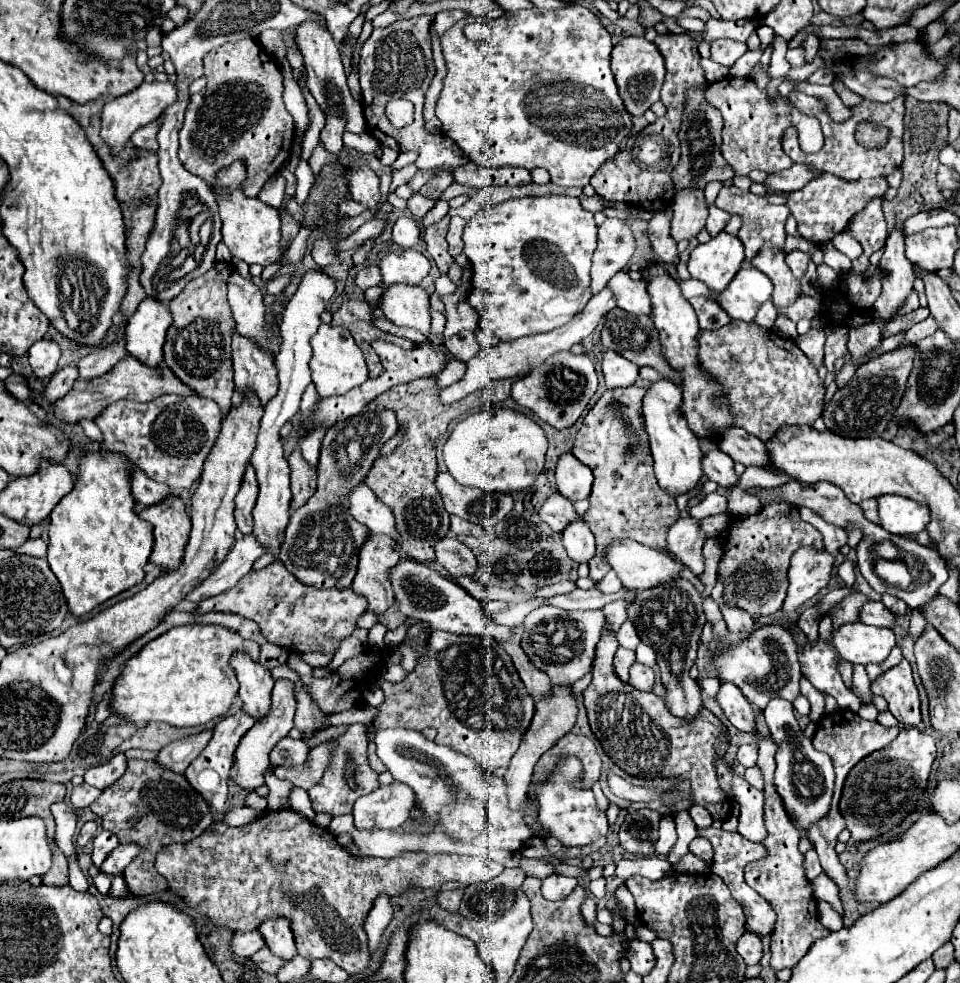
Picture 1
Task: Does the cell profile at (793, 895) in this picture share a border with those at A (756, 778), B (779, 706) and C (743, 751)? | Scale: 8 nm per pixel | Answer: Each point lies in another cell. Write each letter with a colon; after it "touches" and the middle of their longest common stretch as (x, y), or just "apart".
A: touches (762, 775)
B: touches (773, 739)
C: touches (757, 752)

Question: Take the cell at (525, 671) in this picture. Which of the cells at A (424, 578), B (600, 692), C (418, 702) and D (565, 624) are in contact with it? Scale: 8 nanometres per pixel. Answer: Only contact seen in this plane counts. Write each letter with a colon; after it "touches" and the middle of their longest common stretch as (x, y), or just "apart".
A: touches (511, 638)
B: apart
C: touches (519, 674)
D: touches (530, 660)

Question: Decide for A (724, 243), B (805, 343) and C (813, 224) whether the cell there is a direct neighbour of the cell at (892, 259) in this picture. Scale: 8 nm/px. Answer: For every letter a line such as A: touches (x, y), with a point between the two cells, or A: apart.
A: apart
B: apart
C: apart

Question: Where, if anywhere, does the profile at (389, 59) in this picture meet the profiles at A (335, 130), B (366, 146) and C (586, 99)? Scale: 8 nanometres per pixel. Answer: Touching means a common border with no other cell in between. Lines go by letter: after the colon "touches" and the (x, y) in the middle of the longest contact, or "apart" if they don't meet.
A: apart
B: touches (374, 138)
C: touches (457, 145)

